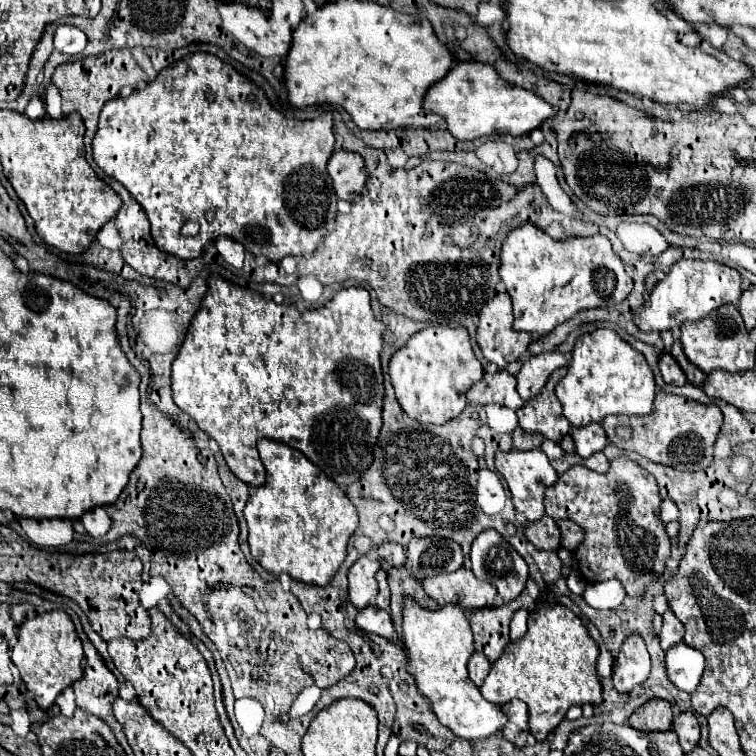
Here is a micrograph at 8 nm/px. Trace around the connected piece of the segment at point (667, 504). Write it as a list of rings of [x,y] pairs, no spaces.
[[[665,499],[663,505],[661,505],[661,519],[663,519],[663,523],[671,523],[671,521],[675,521],[677,517],[679,517],[677,505],[675,505],[671,499]]]

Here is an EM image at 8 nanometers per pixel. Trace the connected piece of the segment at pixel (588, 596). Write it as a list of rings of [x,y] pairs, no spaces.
[[[615,579],[603,581],[603,583],[591,583],[591,585],[585,587],[585,593],[583,593],[585,603],[593,609],[619,607],[625,597],[627,597],[627,593],[625,593],[623,585]]]

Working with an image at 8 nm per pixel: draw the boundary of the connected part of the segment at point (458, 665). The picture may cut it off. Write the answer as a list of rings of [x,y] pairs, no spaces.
[[[405,597],[403,603],[401,641],[407,653],[407,673],[415,679],[419,693],[429,699],[441,725],[463,739],[481,739],[499,733],[507,723],[505,713],[499,705],[483,699],[467,675],[467,661],[473,655],[473,635],[467,613],[457,605],[425,609],[411,597]]]

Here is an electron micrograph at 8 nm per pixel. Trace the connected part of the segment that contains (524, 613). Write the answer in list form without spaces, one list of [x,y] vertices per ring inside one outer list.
[[[526,608],[517,610],[510,622],[510,640],[511,642],[517,641],[527,631],[527,619],[529,612]]]

